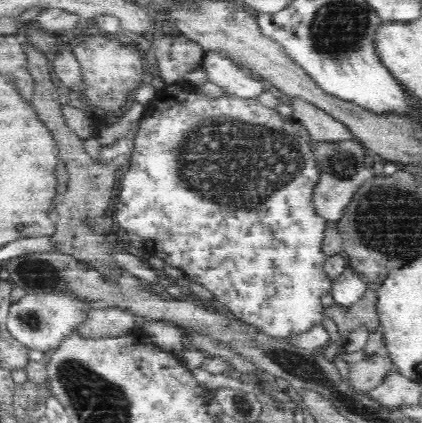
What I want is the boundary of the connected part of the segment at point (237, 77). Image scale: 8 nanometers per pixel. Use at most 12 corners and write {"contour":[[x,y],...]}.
{"contour":[[218,51],[202,59],[208,81],[225,95],[258,98],[249,72]]}

